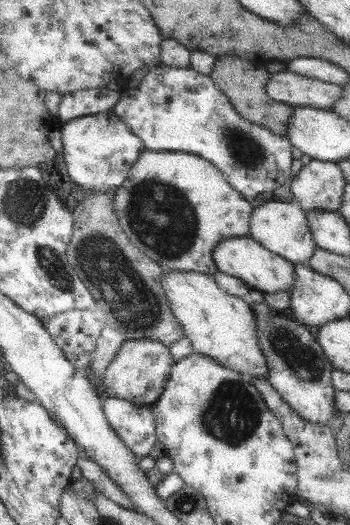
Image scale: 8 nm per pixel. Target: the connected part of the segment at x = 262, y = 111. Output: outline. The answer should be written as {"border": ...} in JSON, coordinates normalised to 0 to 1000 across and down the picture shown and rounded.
{"border":[[[629,105],[606,137],[603,149],[629,166],[629,171],[657,185],[674,210],[723,234],[760,242],[783,255],[820,259],[831,221],[840,217],[834,200],[789,192],[763,177],[763,160],[771,143],[743,124],[686,114],[671,105]]]}

